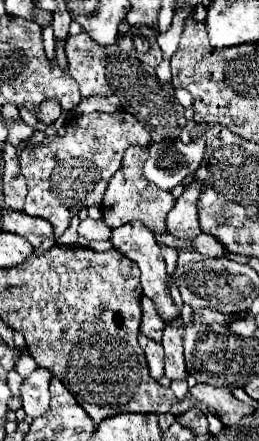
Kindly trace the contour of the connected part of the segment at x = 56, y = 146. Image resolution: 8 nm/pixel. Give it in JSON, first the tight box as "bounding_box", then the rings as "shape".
{"bounding_box":[20,110,148,238],"shape":[[[118,110],[114,114],[92,112],[74,116],[66,124],[64,136],[50,136],[46,142],[34,148],[22,148],[20,168],[28,182],[28,196],[24,212],[44,218],[54,228],[54,238],[62,236],[70,224],[70,218],[92,204],[100,204],[104,190],[120,168],[120,158],[132,142],[148,142],[148,130],[128,112]]]}

